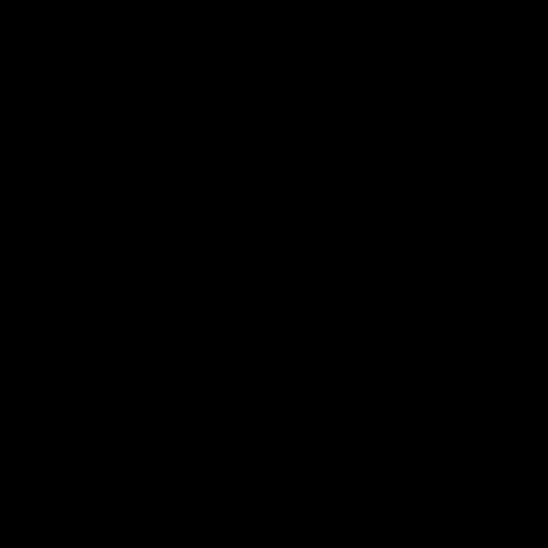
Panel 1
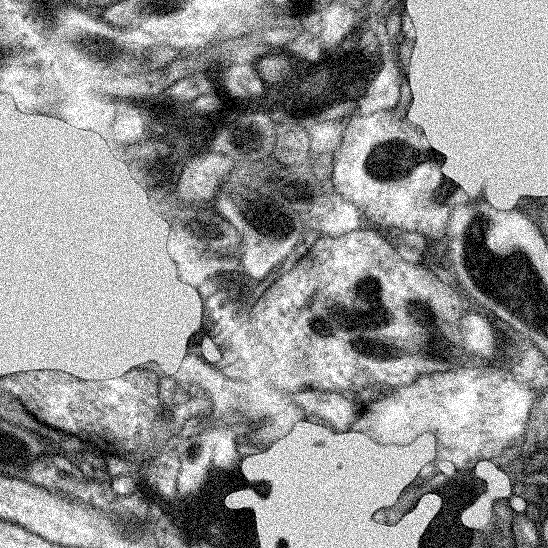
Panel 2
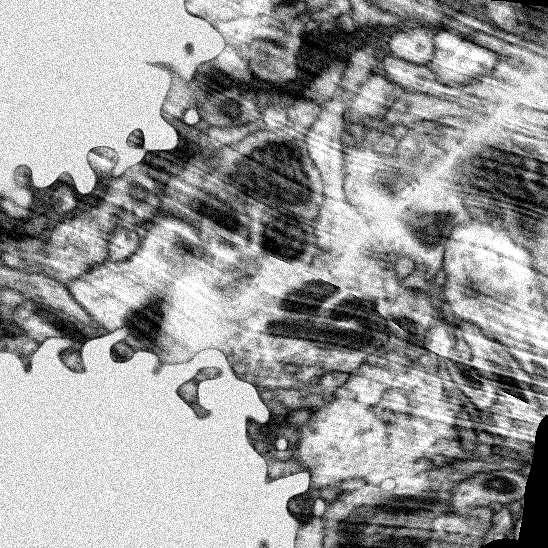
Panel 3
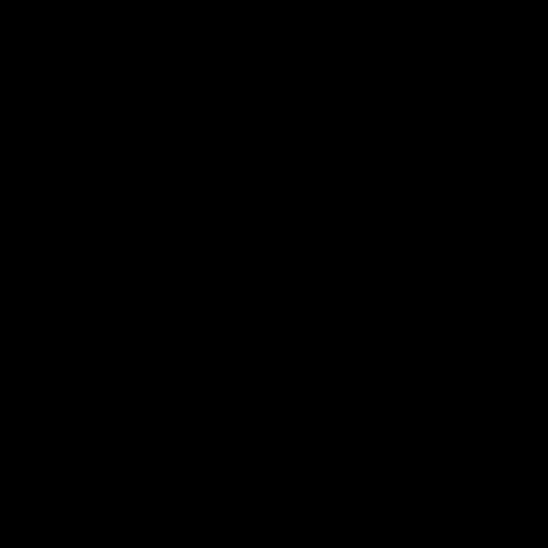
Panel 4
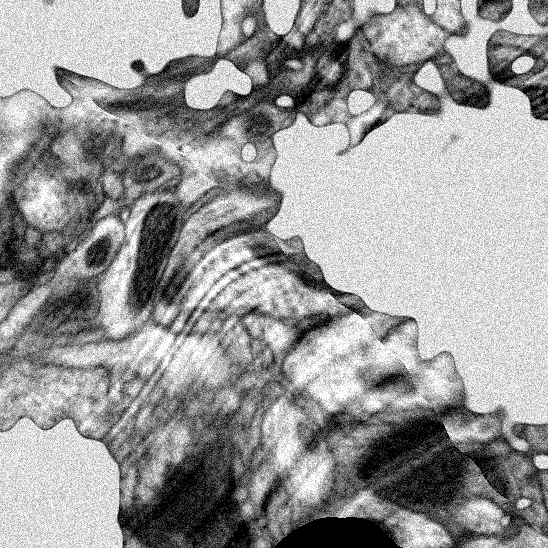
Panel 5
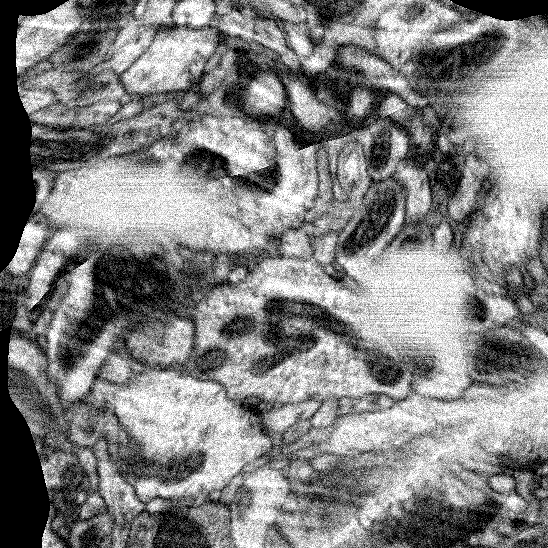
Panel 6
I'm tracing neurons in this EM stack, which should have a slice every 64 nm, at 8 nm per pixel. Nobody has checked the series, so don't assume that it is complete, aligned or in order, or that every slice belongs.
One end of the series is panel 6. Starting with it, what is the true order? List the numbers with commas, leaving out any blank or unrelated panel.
6, 5, 2, 3

